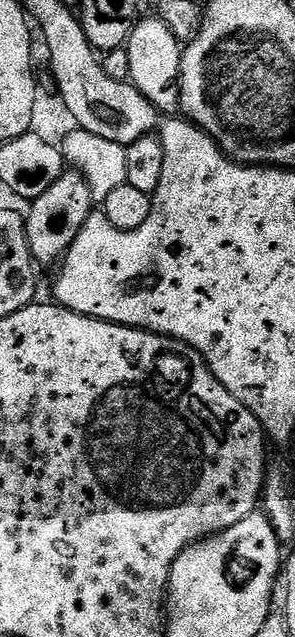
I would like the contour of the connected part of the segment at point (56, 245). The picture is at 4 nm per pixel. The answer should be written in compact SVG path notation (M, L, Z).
M74 170L64 171L63 175L53 182L53 186L42 189L39 196L31 204L31 209L26 209L27 242L31 251L31 258L36 265L58 265L62 261L67 249L73 246L81 226L91 217L93 201L91 191L80 172Z

